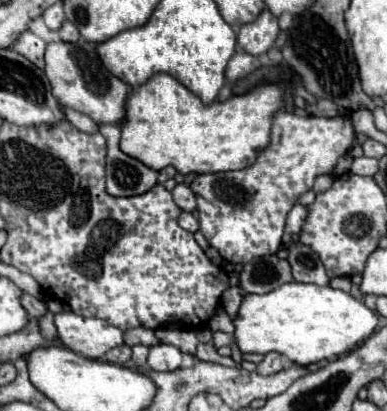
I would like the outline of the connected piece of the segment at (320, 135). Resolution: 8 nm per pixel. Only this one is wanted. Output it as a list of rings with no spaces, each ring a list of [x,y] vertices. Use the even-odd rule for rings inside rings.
[[[277,111],[273,115],[271,123],[271,141],[269,145],[259,153],[257,161],[245,169],[239,171],[227,171],[227,173],[207,173],[197,175],[197,179],[191,183],[191,191],[201,199],[199,201],[199,221],[201,221],[201,233],[209,241],[213,249],[219,251],[219,255],[231,263],[247,263],[255,257],[263,255],[275,255],[281,247],[285,217],[289,209],[295,205],[295,201],[307,193],[313,187],[313,181],[317,175],[331,173],[337,159],[343,157],[355,139],[355,129],[351,123],[351,117],[337,115],[337,117],[299,117],[295,113]]]

